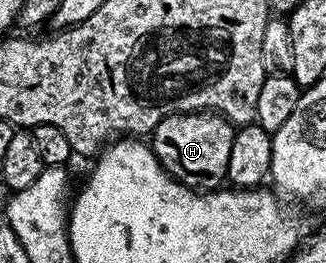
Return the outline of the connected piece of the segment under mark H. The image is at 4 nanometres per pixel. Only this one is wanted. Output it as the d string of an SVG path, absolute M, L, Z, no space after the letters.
M173 113L153 128L151 148L163 168L181 184L189 189L212 191L229 172L234 132L235 126L220 113Z

